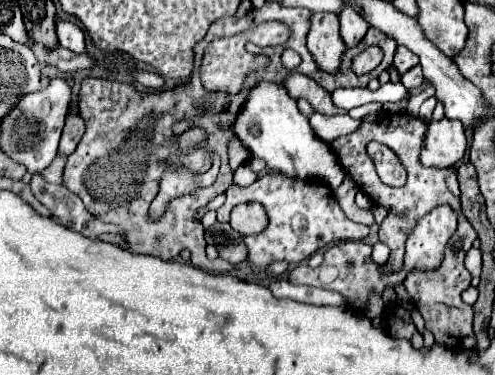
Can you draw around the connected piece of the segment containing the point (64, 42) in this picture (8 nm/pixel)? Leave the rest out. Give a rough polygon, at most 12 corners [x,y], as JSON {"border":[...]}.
{"border":[[57,20],[57,38],[71,52],[85,52],[85,34]]}

